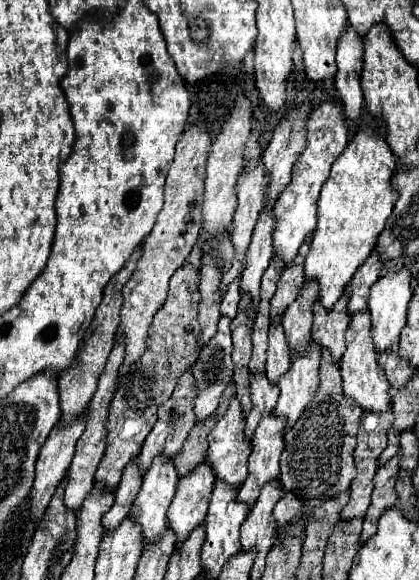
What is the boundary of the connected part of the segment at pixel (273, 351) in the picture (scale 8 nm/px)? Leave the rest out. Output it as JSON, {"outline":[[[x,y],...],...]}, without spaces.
{"outline":[[[275,322],[269,328],[269,348],[267,348],[267,378],[271,384],[277,384],[279,378],[291,368],[291,352],[285,344],[283,326]]]}

